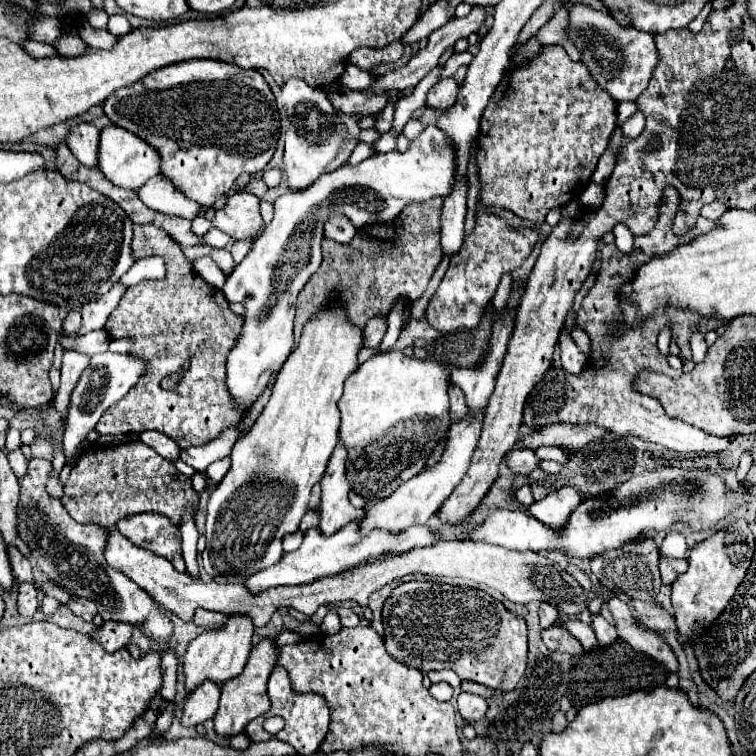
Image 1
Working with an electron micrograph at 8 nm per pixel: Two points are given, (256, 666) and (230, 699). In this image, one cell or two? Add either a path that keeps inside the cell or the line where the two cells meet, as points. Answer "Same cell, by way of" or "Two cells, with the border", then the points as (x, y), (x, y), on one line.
Same cell, by way of (247, 685)

